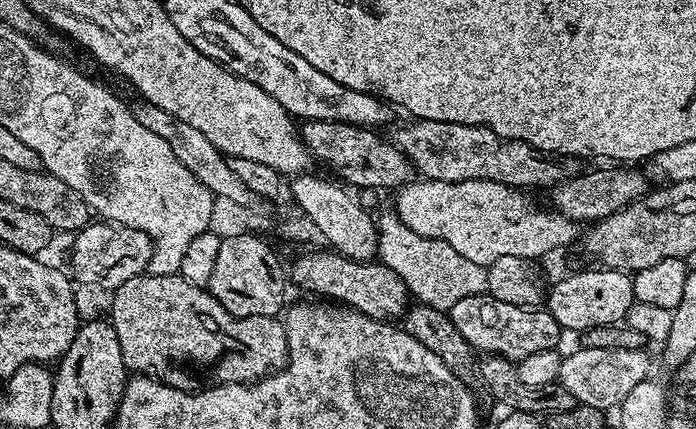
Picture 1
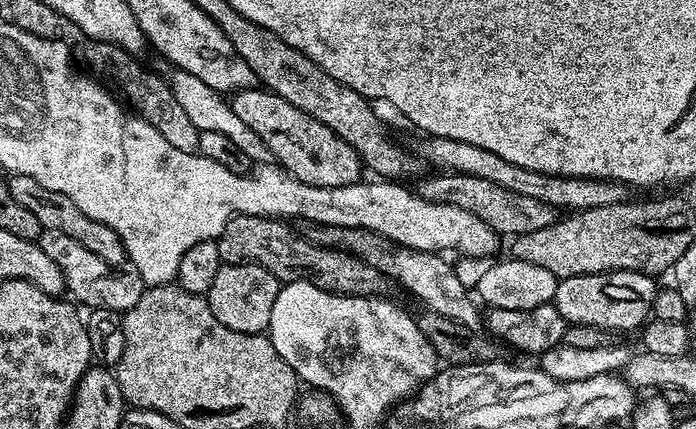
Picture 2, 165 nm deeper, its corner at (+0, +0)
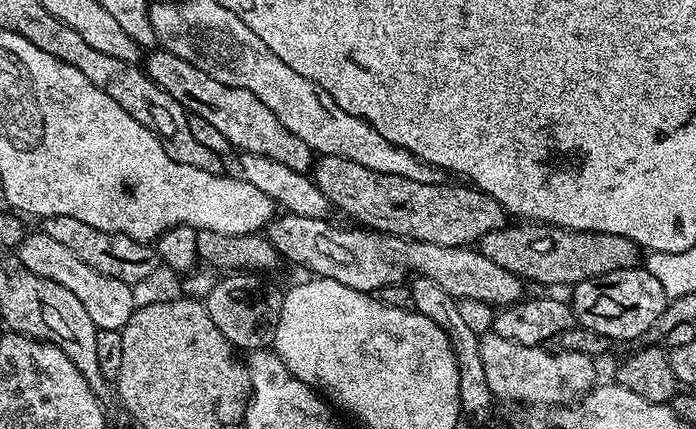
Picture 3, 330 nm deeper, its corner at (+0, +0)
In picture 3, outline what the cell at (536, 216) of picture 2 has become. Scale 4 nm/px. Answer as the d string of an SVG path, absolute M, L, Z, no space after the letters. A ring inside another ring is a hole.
M320 156L310 175L337 213L345 212L352 219L349 221L374 232L383 232L385 236L463 248L475 245L483 236L490 234L490 230L498 230L506 224L502 205L464 182L414 182L410 178L398 178L394 174L382 174L378 170L358 166L358 162L350 162L350 158L341 156Z

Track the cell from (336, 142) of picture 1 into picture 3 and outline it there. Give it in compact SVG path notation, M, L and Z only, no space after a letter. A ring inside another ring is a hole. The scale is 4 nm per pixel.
M152 50L143 57L144 75L156 83L174 102L183 106L187 113L199 114L206 118L223 134L233 149L241 148L241 153L250 156L274 158L274 162L282 162L282 166L290 166L290 170L307 173L314 164L314 153L298 134L290 134L282 122L278 122L274 112L266 107L250 90L242 90L238 86L226 86L226 82L218 82L218 78L210 78L198 70L198 66L190 66L178 54L170 54L163 50Z

